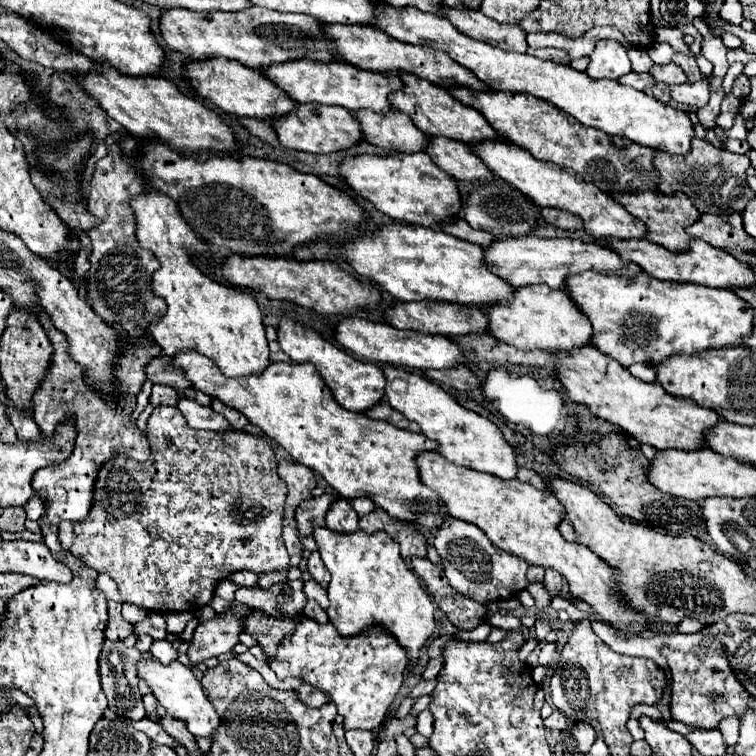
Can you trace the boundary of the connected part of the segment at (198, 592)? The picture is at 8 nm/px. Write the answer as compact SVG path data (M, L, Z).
M159 406L151 412L147 420L147 438L151 448L151 458L145 464L131 464L131 458L127 454L115 455L113 460L105 462L99 470L99 478L95 482L95 496L93 496L93 508L89 516L83 522L71 522L71 524L59 524L59 542L65 550L69 550L73 556L83 560L89 568L103 572L111 576L125 602L137 604L145 610L167 614L167 612L197 612L203 606L209 604L209 600L215 594L215 588L221 580L225 580L229 574L239 570L251 570L251 572L275 572L285 570L289 566L289 554L283 544L283 504L287 498L287 486L277 474L277 458L271 450L271 446L259 438L251 436L247 432L229 430L229 432L207 432L207 430L195 430L183 420L183 414L175 406Z

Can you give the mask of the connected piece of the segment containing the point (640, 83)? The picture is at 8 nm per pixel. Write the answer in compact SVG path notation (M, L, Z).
M625 74L623 78L619 78L619 84L625 84L625 86L631 86L635 90L645 90L647 86L653 86L653 76L651 74Z

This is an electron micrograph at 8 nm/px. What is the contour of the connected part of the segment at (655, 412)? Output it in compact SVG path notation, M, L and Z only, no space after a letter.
M593 346L579 348L579 352L571 352L571 356L557 352L555 378L563 384L573 402L587 406L593 416L623 428L623 432L633 436L637 442L649 444L657 450L699 450L705 446L705 434L711 430L711 426L721 422L713 410L701 408L693 400L675 398L659 384L647 384L631 376L631 372L617 360L611 360L611 356Z

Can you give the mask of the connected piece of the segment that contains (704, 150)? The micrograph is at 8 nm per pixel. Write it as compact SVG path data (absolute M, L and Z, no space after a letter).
M691 140L691 152L687 156L671 156L669 152L655 154L655 168L659 168L659 190L663 194L683 192L691 198L699 212L709 212L715 216L743 212L749 200L755 198L751 188L745 182L745 170L749 168L749 158L721 150L707 140Z

